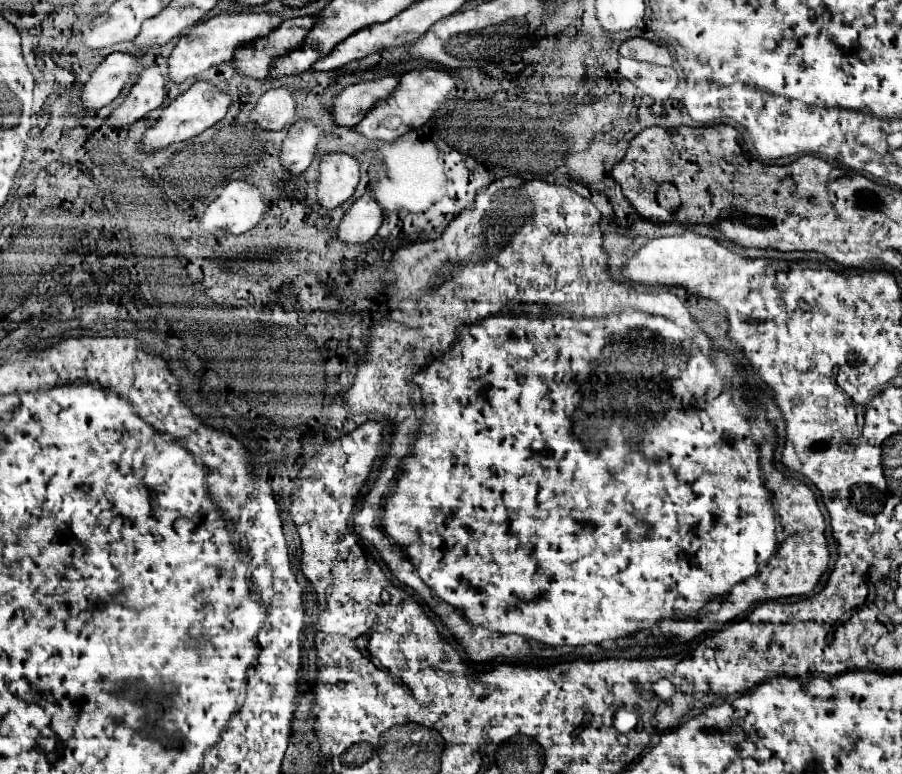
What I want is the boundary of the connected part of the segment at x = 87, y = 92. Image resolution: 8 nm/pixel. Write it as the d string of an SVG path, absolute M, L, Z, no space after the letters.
M115 52L107 56L91 74L91 78L85 82L81 92L81 108L93 110L103 108L109 102L113 102L125 82L133 76L137 76L143 70L139 60L129 54Z

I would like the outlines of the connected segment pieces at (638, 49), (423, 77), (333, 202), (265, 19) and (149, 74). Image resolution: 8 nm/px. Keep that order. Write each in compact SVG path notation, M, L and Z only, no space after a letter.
M631 38L631 40L623 42L619 48L619 54L625 58L631 58L631 60L649 62L649 64L657 64L657 66L673 64L673 58L665 46L659 46L645 38Z
M421 68L405 72L397 84L397 88L389 94L389 98L379 100L365 118L355 126L355 132L377 138L385 142L393 142L399 136L407 134L409 130L415 130L423 126L427 120L431 120L433 112L451 96L451 92L457 90L457 78L447 70L435 70L435 68Z
M329 152L319 158L317 204L333 210L347 202L359 184L359 162L349 154Z
M241 12L241 14L219 14L207 22L199 22L197 26L189 28L187 34L183 34L173 48L167 64L169 64L169 78L175 84L185 82L187 78L199 76L201 72L209 70L211 66L231 62L235 48L251 42L253 38L259 38L263 34L269 34L275 28L275 16L269 14L257 14L257 12Z
M157 66L145 68L139 80L131 86L125 102L109 114L107 126L109 128L131 126L151 110L161 108L163 100L165 100L165 78L161 76Z

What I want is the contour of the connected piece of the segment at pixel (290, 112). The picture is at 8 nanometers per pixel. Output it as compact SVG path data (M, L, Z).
M289 88L265 92L251 110L249 122L263 130L283 130L295 116L295 98Z

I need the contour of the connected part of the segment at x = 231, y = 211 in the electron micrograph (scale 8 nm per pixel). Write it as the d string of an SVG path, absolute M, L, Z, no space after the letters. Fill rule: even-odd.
M231 180L223 192L207 206L201 216L201 228L205 232L221 230L225 234L243 234L255 228L267 214L267 204L259 196L259 190L243 184L243 180Z

